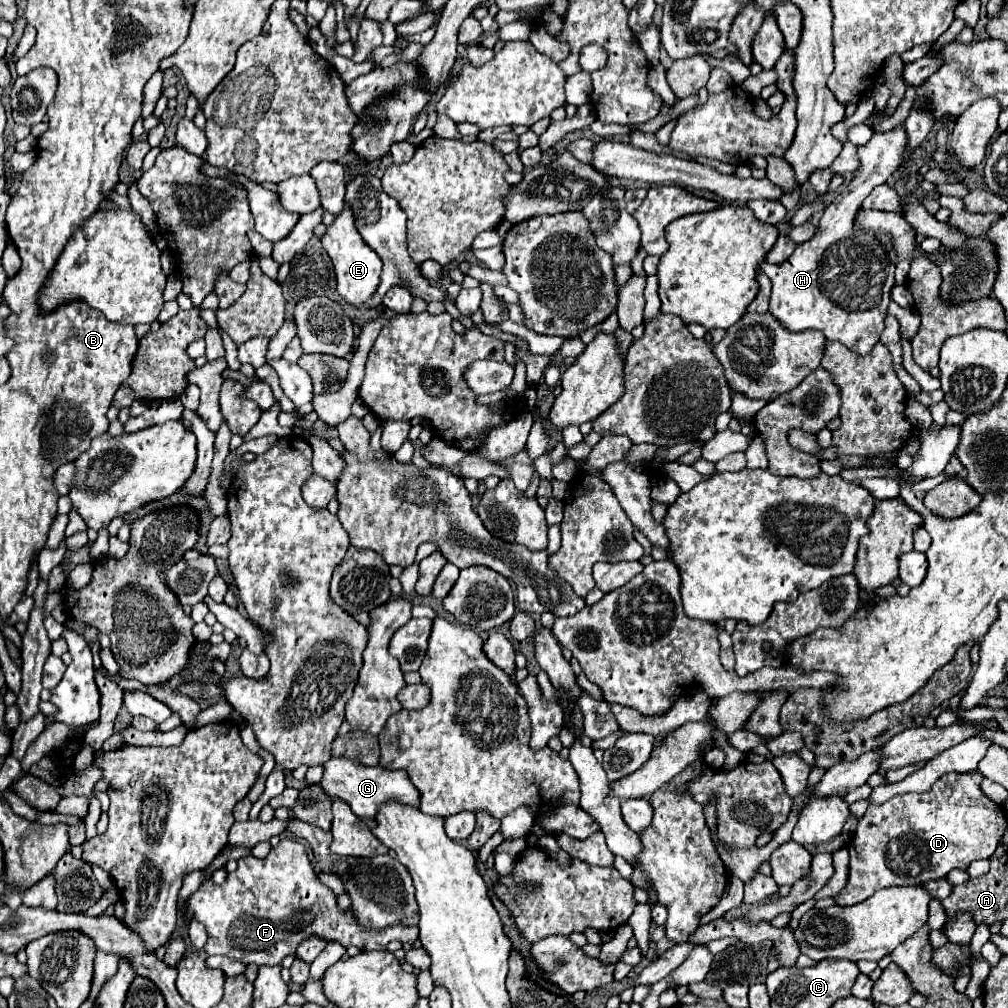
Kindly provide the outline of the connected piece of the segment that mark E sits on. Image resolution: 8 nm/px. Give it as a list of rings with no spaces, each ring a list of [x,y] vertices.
[[[349,207],[343,209],[343,213],[339,213],[335,217],[335,223],[331,227],[327,227],[327,235],[321,239],[327,255],[333,261],[335,267],[335,277],[337,277],[337,293],[349,303],[349,305],[363,305],[367,303],[373,293],[379,287],[381,281],[381,269],[383,269],[383,261],[381,257],[377,257],[377,253],[373,249],[369,249],[369,245],[365,245],[365,241],[361,241],[361,235],[357,233],[355,227],[355,219]]]

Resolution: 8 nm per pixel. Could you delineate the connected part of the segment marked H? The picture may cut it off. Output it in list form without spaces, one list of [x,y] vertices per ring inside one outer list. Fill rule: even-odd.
[[[903,123],[891,131],[875,133],[867,145],[858,146],[859,167],[825,209],[817,233],[809,241],[799,243],[785,263],[761,265],[761,271],[773,283],[769,313],[785,329],[819,329],[827,341],[839,341],[857,355],[867,355],[881,339],[891,289],[895,285],[895,267],[885,247],[877,243],[871,233],[855,229],[853,217],[873,187],[883,185],[901,167],[907,147],[909,137]]]

